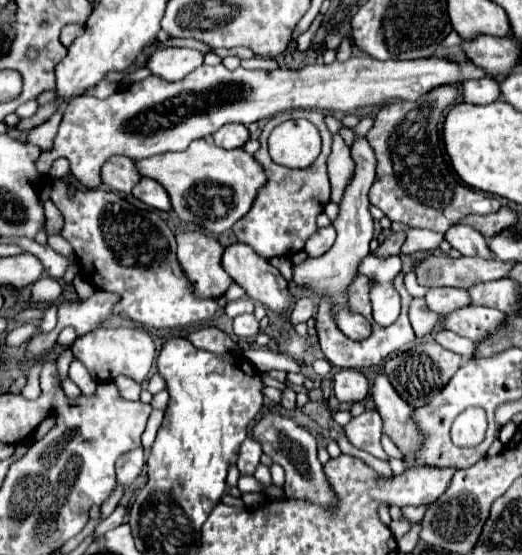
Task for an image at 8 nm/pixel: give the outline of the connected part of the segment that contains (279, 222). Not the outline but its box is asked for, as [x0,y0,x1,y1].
[232,109,332,257]

